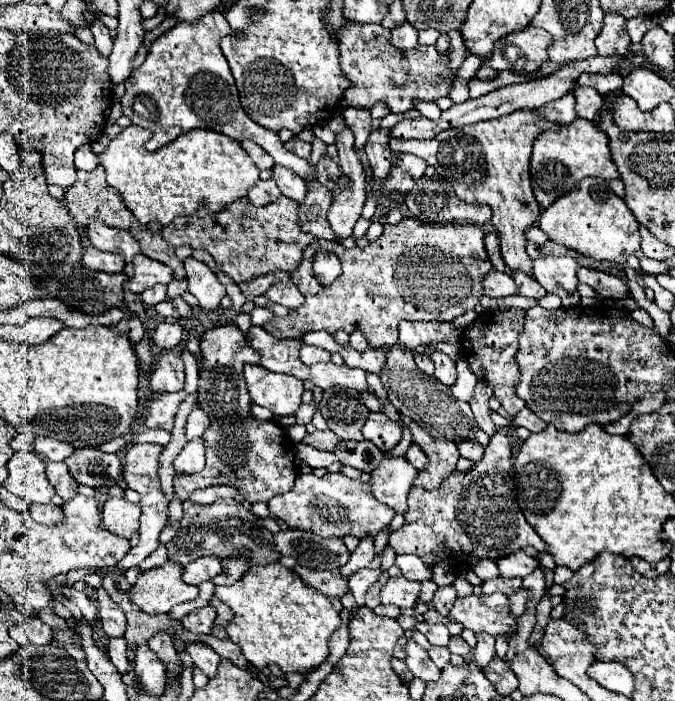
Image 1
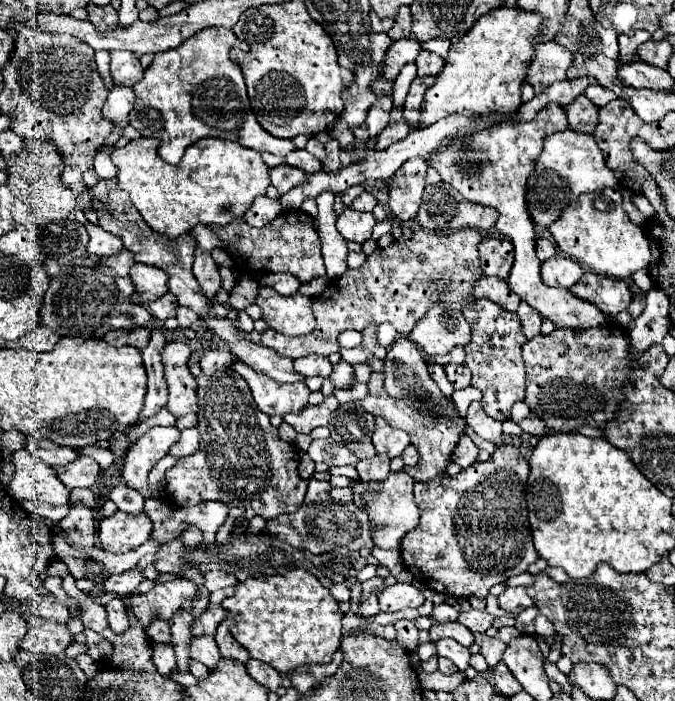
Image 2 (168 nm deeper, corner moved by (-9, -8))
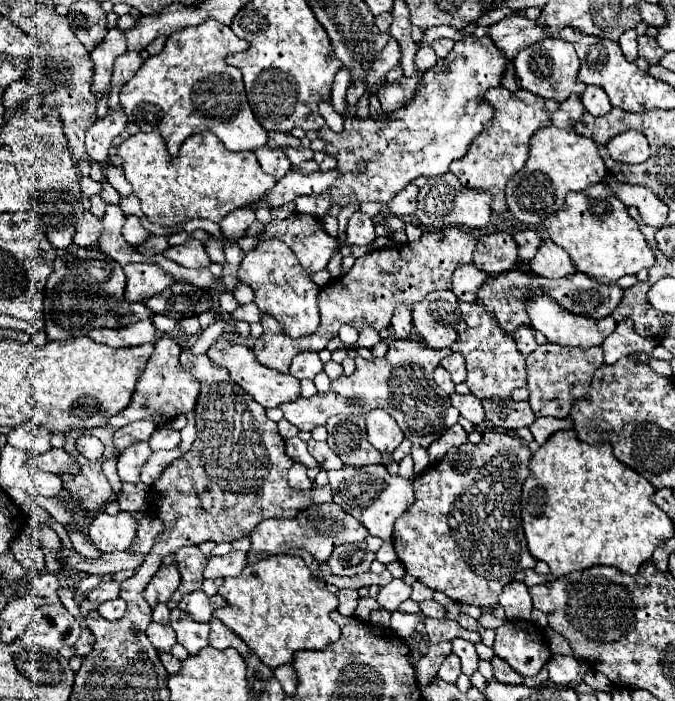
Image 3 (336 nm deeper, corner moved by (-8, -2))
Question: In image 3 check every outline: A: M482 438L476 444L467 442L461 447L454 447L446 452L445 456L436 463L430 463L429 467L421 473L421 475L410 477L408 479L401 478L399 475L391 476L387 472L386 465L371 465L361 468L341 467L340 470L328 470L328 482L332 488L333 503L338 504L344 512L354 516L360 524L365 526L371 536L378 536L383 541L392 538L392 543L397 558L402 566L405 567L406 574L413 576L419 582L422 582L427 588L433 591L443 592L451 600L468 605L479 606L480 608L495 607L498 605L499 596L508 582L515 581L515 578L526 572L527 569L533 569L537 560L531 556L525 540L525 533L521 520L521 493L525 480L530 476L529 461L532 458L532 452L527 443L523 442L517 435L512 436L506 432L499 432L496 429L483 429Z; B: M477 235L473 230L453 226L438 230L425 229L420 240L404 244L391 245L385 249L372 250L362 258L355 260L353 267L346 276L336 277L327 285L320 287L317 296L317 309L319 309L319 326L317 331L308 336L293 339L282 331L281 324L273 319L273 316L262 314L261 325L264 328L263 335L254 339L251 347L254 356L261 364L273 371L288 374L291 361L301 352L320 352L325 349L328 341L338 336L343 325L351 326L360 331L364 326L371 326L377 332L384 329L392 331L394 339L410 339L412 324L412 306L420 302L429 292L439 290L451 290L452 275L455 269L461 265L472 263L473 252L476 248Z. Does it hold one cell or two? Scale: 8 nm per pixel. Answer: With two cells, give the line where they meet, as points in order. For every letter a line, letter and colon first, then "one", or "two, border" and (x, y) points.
A: two, border (414, 477), (412, 479), (414, 499), (394, 522), (392, 537)
B: two, border (411, 307), (402, 303), (398, 304), (392, 313), (390, 328)

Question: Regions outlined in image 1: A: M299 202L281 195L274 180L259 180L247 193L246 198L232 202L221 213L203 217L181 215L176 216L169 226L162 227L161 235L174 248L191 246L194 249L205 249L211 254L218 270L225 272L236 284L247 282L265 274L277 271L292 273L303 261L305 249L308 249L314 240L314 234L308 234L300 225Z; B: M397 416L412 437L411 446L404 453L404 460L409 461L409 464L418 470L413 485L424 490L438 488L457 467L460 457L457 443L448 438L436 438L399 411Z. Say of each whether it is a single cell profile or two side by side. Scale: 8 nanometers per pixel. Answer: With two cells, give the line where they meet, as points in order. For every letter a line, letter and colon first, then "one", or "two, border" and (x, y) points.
A: two, border (282, 195), (275, 201), (262, 206), (253, 205), (245, 199)
B: two, border (412, 443), (426, 457), (424, 466), (418, 471)

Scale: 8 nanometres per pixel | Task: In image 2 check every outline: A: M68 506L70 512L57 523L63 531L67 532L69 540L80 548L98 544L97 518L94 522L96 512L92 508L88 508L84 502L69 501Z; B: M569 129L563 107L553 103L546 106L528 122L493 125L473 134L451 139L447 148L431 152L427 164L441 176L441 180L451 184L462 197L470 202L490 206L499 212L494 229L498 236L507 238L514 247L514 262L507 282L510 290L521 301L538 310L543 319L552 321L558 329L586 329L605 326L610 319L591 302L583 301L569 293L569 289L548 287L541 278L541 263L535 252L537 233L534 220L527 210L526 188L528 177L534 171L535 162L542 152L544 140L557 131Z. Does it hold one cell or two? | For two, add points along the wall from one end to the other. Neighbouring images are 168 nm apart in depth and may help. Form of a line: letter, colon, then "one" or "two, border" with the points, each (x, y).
A: one
B: one

